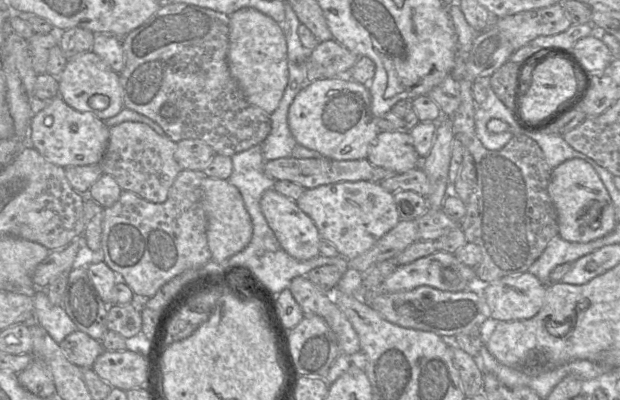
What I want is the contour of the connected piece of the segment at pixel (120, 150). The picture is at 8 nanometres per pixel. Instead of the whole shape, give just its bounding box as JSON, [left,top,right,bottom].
[100,121,182,203]

